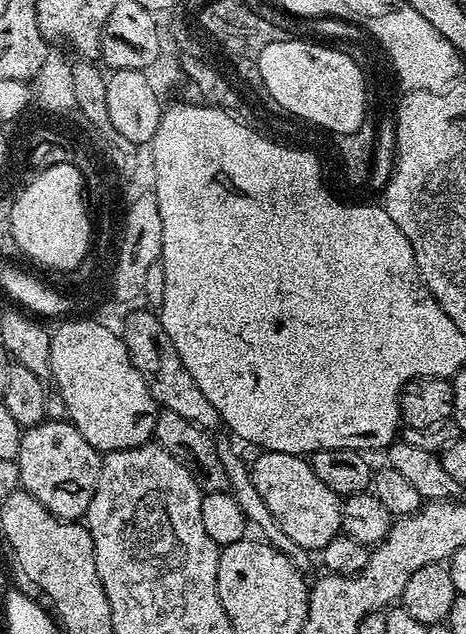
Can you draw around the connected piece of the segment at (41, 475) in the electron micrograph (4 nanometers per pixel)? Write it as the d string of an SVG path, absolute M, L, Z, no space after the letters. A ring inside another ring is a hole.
M43 420L41 424L31 424L23 431L20 438L20 454L17 458L19 466L19 482L21 487L40 506L44 506L53 516L59 516L62 520L81 521L86 515L88 506L96 494L96 482L100 478L100 466L102 465L102 456L76 430L76 426L67 420Z

